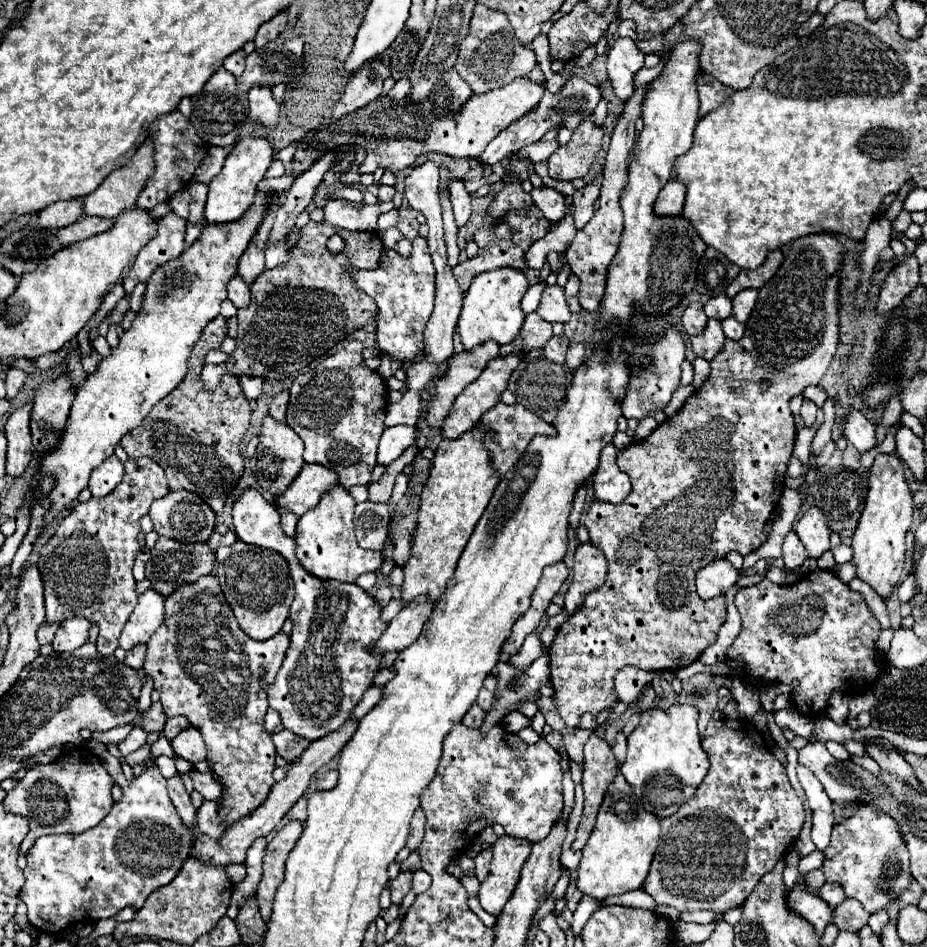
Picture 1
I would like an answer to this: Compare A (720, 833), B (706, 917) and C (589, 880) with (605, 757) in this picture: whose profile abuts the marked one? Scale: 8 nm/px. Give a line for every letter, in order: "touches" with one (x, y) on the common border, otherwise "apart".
A: apart
B: apart
C: touches (599, 809)

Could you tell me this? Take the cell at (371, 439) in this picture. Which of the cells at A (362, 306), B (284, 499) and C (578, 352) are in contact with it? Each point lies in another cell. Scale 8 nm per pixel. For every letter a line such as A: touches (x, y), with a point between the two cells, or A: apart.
A: touches (319, 357)
B: touches (324, 467)
C: apart

